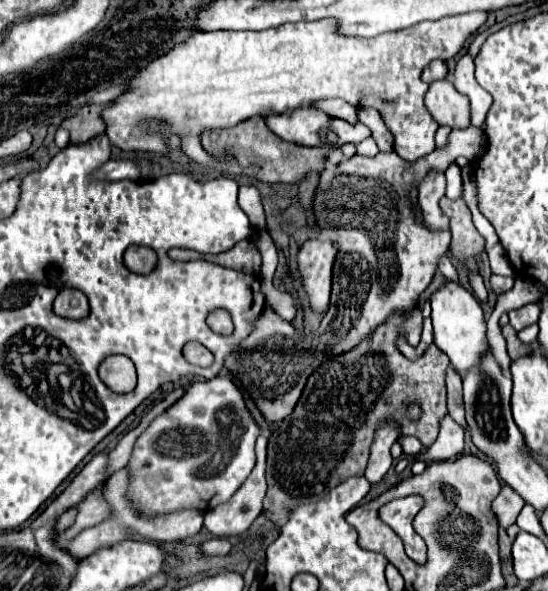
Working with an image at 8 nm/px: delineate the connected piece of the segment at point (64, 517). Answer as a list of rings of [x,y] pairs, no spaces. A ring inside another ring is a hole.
[[[70,507],[70,509],[66,509],[66,511],[64,511],[64,513],[58,517],[58,521],[56,521],[56,525],[54,525],[54,531],[56,531],[56,533],[60,533],[60,531],[66,531],[68,527],[72,527],[74,519],[76,519],[76,507]]]

